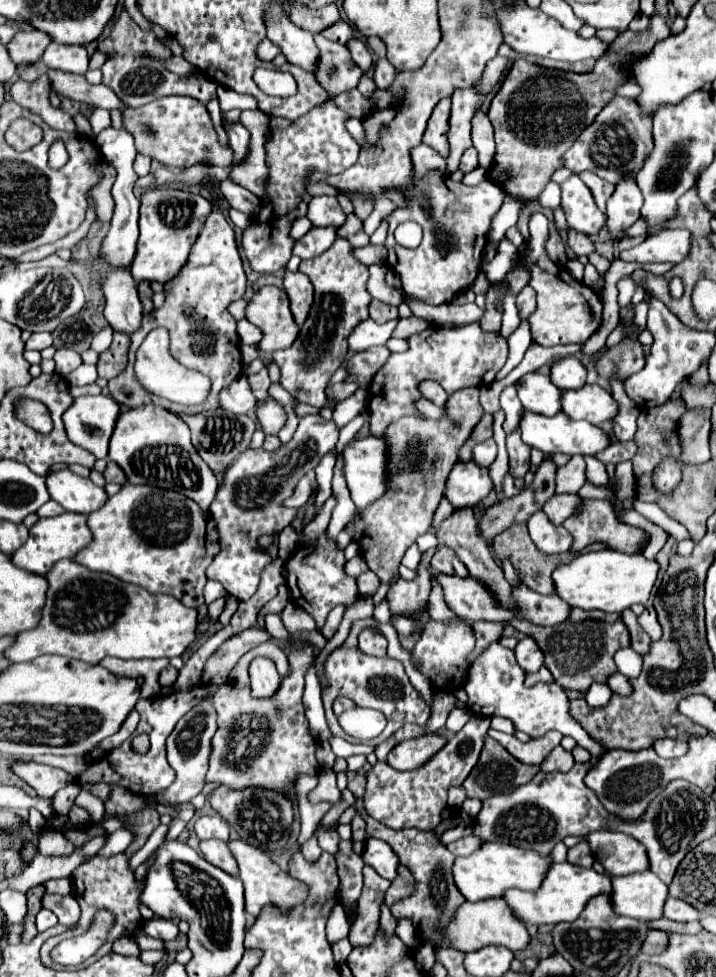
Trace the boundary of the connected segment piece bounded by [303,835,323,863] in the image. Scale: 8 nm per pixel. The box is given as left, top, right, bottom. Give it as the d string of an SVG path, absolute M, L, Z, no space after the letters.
M313 835L313 837L305 843L305 853L303 853L303 855L305 855L305 859L307 859L309 863L317 863L317 859L321 857L321 853L323 853L323 851L321 851L321 847L317 845L317 839L315 839L315 835Z

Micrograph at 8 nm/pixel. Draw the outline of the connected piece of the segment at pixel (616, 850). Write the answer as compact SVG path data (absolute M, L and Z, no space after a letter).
M593 831L587 835L593 857L605 867L609 875L629 875L649 869L645 847L625 833Z

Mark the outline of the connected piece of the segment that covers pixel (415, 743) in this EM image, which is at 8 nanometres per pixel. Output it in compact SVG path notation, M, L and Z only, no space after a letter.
M431 733L431 735L403 741L391 749L387 763L391 763L391 767L401 769L401 771L415 769L421 763L429 761L429 757L433 757L437 753L437 749L441 749L445 743L447 743L447 739L439 733Z

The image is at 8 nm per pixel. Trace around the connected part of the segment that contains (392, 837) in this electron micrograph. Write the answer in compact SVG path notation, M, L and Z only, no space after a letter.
M357 799L355 805L357 805L357 811L367 821L367 835L389 843L391 849L395 851L395 855L399 857L399 863L405 865L415 877L413 893L409 897L393 903L393 907L391 907L393 917L395 919L409 917L419 933L419 939L425 939L425 937L439 939L439 933L435 933L435 927L445 927L449 923L449 919L453 917L453 911L465 901L461 897L461 893L457 891L457 887L453 883L453 875L451 875L455 855L445 845L441 845L441 841L435 837L433 831L421 831L421 829L393 831L393 829L385 827L383 823L377 823L375 819L369 819L369 815L365 815L365 811L361 807L361 799Z

